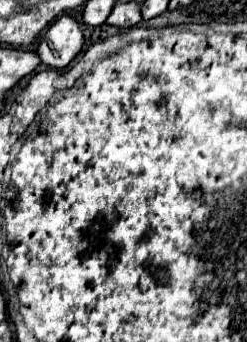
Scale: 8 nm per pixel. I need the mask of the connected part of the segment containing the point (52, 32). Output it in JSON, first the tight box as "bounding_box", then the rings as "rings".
{"bounding_box":[35,16,83,70],"rings":[[[61,16],[49,26],[35,52],[41,64],[63,70],[81,52],[81,48],[83,48],[83,32],[79,22],[71,16]]]}

